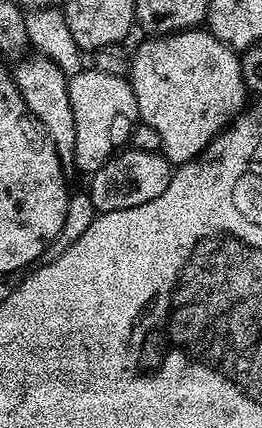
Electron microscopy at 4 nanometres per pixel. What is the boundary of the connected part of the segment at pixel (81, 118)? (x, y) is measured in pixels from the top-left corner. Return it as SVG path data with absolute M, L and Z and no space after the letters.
M83 69L70 79L70 104L76 121L76 153L73 166L93 173L129 144L132 129L138 122L138 106L129 78Z

